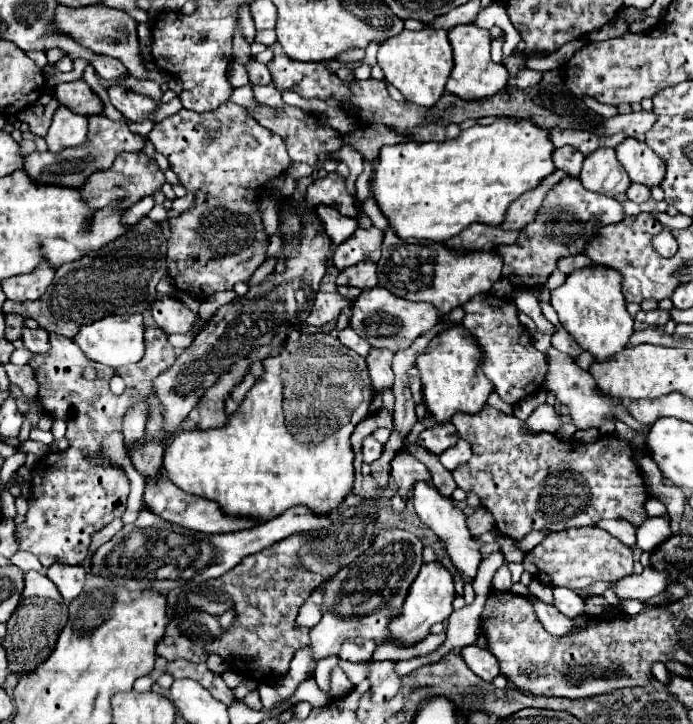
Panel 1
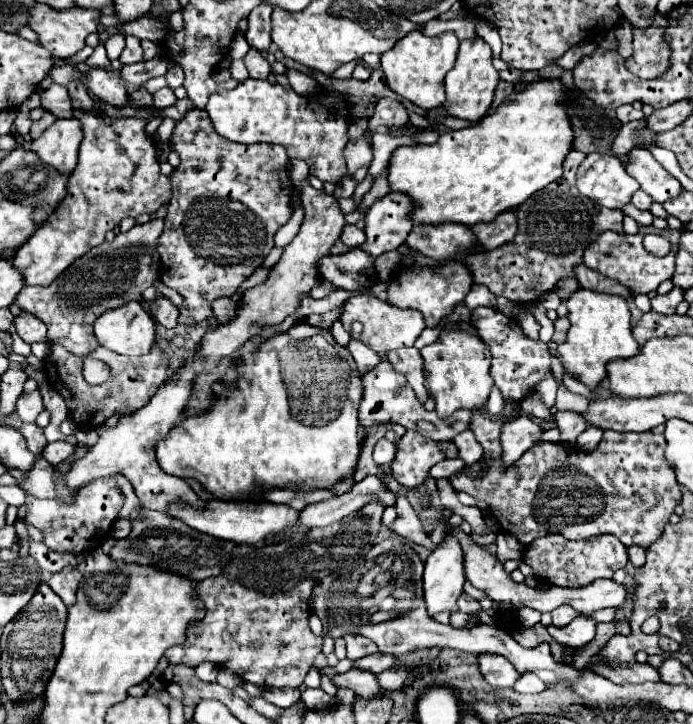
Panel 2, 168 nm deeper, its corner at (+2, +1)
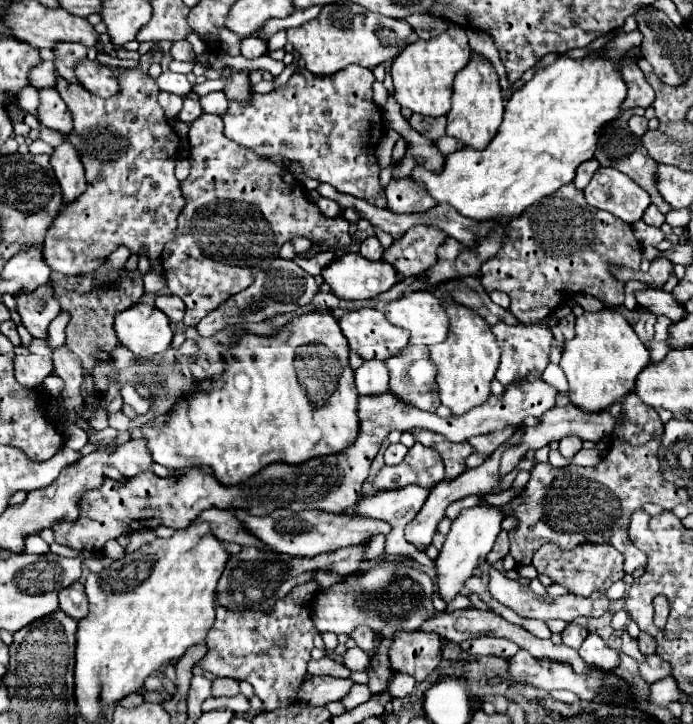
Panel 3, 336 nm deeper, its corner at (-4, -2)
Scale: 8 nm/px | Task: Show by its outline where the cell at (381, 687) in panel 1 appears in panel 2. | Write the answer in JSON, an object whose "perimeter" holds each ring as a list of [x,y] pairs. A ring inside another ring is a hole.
{"perimeter":[[[350,669],[344,675],[334,675],[332,681],[336,685],[348,687],[354,691],[354,695],[364,697],[364,699],[374,699],[378,695],[384,693],[384,689],[378,683],[378,675],[372,671],[358,671],[358,669]]]}

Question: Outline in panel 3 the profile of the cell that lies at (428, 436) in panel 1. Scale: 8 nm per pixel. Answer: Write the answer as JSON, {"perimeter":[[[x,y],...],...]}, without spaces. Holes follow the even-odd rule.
{"perimeter":[[[416,442],[402,464],[384,466],[372,482],[372,490],[366,496],[372,496],[380,490],[398,490],[406,484],[420,484],[426,488],[436,486],[444,480],[444,462],[434,448],[426,448]]]}

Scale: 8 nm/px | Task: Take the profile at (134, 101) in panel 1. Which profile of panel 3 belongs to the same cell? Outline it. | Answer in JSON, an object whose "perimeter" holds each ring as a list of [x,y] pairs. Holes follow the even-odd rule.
{"perimeter":[[[80,60],[74,66],[74,76],[86,90],[90,90],[96,96],[110,98],[118,94],[118,82],[114,72],[98,60]]]}

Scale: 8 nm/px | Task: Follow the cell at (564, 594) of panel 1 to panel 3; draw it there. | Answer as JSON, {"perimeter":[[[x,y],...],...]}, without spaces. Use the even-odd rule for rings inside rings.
{"perimeter":[[[570,624],[564,632],[562,632],[562,640],[568,648],[574,648],[578,650],[584,642],[584,638],[588,636],[588,630],[584,626],[578,626],[578,624]]]}

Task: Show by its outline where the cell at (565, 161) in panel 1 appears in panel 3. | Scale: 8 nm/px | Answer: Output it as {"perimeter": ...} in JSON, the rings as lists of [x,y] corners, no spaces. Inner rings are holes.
{"perimeter":[[[590,160],[590,162],[584,162],[582,166],[578,166],[576,170],[576,178],[574,178],[574,186],[578,186],[578,190],[584,190],[586,184],[590,182],[590,178],[594,176],[594,172],[600,168],[598,160]]]}

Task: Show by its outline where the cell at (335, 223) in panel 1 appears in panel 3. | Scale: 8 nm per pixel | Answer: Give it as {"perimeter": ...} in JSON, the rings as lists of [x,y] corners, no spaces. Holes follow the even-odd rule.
{"perimeter":[[[366,238],[364,242],[362,242],[362,246],[360,246],[360,254],[364,256],[364,258],[368,258],[368,260],[380,260],[382,258],[382,246],[380,246],[380,242],[378,242],[378,238]]]}

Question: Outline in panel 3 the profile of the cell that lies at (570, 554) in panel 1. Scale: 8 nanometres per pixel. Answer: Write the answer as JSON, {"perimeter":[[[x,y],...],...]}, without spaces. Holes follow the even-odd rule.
{"perimeter":[[[544,544],[538,548],[532,560],[538,574],[550,576],[552,582],[562,584],[572,594],[578,594],[578,596],[590,596],[592,592],[606,592],[610,584],[622,580],[624,578],[622,562],[624,558],[618,554],[618,550],[614,550],[608,544],[602,544],[602,546],[586,544],[586,546],[576,546],[574,550],[560,550],[554,544]]]}

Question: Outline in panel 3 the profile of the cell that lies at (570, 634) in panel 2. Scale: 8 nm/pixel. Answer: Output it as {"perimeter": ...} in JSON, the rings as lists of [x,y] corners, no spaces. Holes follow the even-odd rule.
{"perimeter":[[[590,634],[586,638],[586,642],[582,642],[582,648],[578,650],[582,660],[590,666],[596,666],[600,670],[606,670],[606,672],[612,672],[614,668],[620,666],[620,656],[616,650],[608,648],[606,642],[596,636],[596,634]]]}

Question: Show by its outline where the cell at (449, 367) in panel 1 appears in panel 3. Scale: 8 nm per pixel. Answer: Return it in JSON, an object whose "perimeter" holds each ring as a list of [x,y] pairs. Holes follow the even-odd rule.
{"perimeter":[[[442,296],[442,306],[450,318],[450,330],[444,342],[430,346],[430,358],[438,368],[436,382],[440,388],[442,404],[448,406],[452,414],[460,416],[466,414],[466,410],[486,402],[490,396],[490,382],[500,362],[500,348],[490,330],[490,324],[474,310],[454,302],[450,296]]]}

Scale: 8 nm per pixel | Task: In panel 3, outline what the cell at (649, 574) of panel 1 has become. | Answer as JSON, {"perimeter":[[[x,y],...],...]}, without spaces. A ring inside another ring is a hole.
{"perimeter":[[[490,570],[490,582],[488,582],[488,588],[490,588],[490,594],[494,600],[498,600],[502,606],[514,610],[518,616],[522,618],[534,618],[534,620],[550,620],[550,618],[558,618],[558,620],[566,620],[566,622],[572,622],[574,618],[580,618],[580,616],[586,616],[586,618],[600,618],[608,606],[610,606],[610,600],[606,598],[606,594],[592,594],[590,598],[578,598],[576,594],[566,594],[566,596],[556,596],[556,598],[550,598],[550,596],[536,596],[528,586],[522,586],[514,580],[508,580],[504,576],[504,572],[498,572],[498,570]]]}

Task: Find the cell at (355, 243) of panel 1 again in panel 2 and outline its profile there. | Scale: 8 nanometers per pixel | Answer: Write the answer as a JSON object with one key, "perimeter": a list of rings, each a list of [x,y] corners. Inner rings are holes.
{"perimeter":[[[394,191],[376,201],[364,219],[366,241],[358,247],[352,247],[350,251],[360,249],[372,257],[378,257],[382,253],[398,249],[414,225],[408,219],[408,207],[412,207],[412,203],[408,203],[408,197]]]}

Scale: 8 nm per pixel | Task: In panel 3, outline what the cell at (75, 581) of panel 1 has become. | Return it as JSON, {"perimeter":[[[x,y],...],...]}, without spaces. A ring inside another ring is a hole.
{"perimeter":[[[74,582],[74,586],[68,586],[66,590],[62,590],[60,594],[60,610],[74,618],[74,620],[84,620],[88,614],[88,598],[84,592],[84,584],[82,582]]]}

